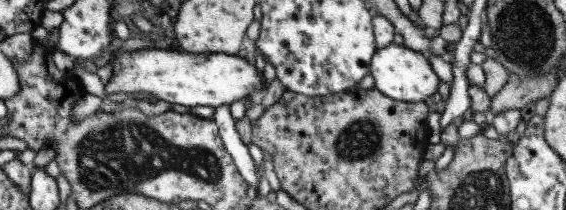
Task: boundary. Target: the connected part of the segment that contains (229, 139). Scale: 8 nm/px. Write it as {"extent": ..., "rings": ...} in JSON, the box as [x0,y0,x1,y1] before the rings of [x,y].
{"extent":[213,104,259,187],"rings":[[[222,104],[214,108],[213,121],[216,124],[218,137],[226,152],[231,156],[236,170],[248,186],[256,187],[259,177],[254,173],[254,163],[248,155],[247,146],[240,140],[236,132],[235,120],[230,116],[228,105]]]}

